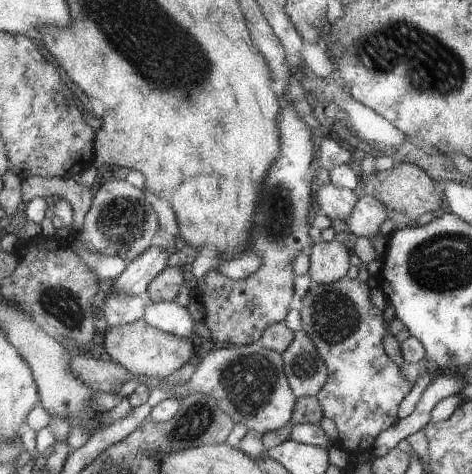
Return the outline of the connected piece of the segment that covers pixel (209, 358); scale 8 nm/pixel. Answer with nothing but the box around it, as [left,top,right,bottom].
[188,341,298,435]

